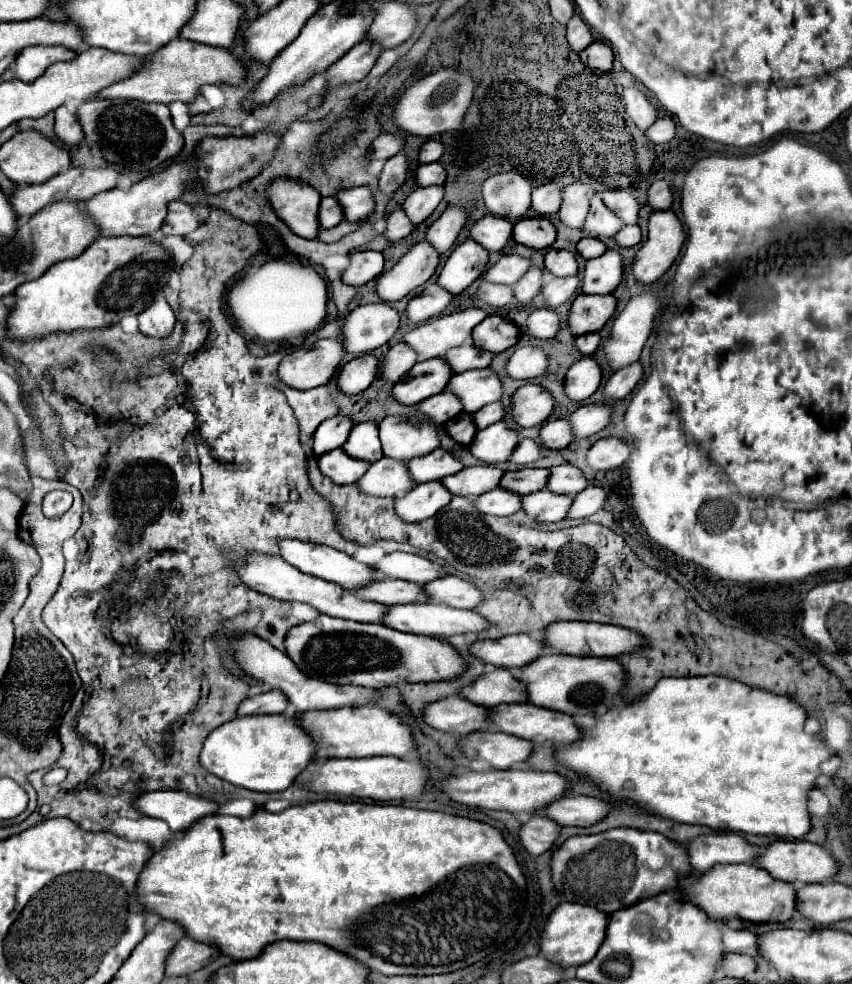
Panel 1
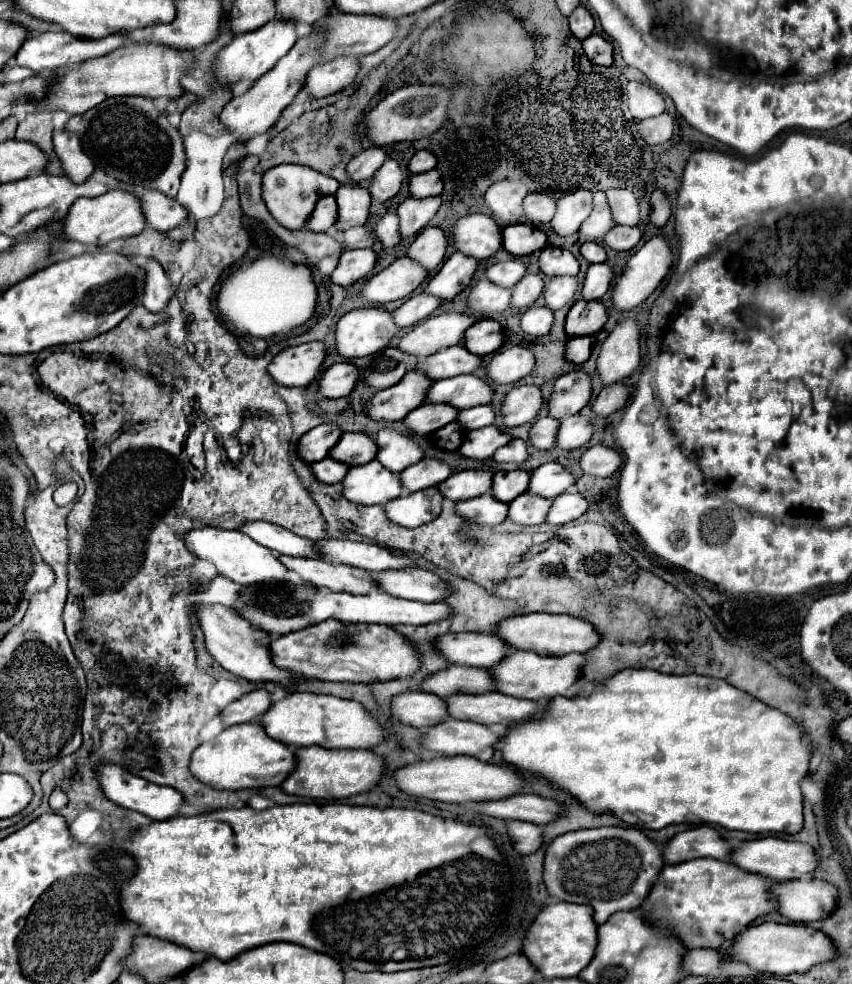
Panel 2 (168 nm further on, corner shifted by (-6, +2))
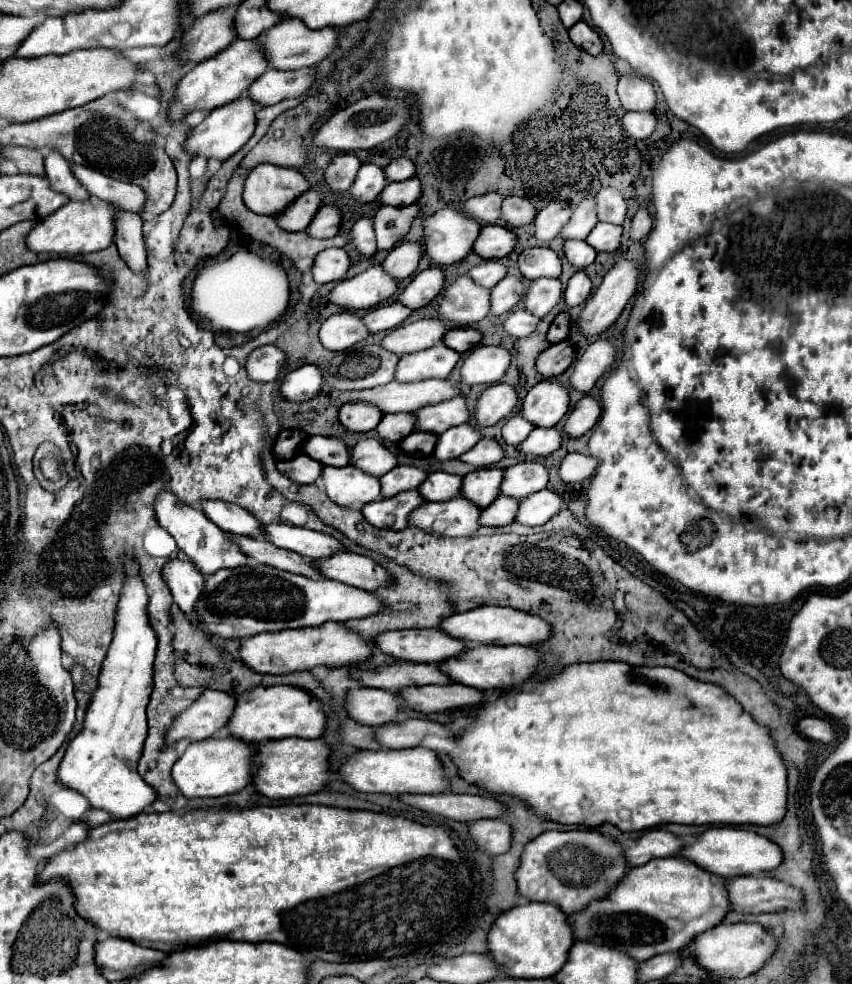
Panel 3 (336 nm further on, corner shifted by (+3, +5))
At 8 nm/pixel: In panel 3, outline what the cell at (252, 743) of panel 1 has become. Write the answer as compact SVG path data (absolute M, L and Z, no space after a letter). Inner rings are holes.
M220 736L220 738L206 738L200 742L192 742L182 758L172 768L172 778L182 790L186 798L214 798L240 792L246 784L250 784L256 768L256 746L238 740L236 736Z

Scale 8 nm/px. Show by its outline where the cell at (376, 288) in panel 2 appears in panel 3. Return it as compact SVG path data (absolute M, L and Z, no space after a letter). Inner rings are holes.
M372 266L354 278L340 280L330 292L330 302L348 310L362 310L388 300L396 290L398 280L386 276L382 266Z

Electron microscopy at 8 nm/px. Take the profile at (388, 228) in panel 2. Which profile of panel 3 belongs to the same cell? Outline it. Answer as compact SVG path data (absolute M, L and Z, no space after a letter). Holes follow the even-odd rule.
M360 218L352 228L352 240L360 254L372 256L376 254L376 236L374 236L374 222L372 218Z

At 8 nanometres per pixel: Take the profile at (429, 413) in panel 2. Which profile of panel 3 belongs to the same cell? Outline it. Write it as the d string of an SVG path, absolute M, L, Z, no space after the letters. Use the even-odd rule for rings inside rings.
M412 412L384 414L376 430L380 438L390 440L390 442L400 442L400 438L406 438L414 430L414 414Z

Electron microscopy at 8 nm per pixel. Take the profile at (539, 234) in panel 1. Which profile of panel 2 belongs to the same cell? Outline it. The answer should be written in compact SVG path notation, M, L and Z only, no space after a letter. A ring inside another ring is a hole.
M511 225L501 231L503 237L503 249L515 257L531 255L533 251L539 251L547 247L547 235L539 231L533 225Z

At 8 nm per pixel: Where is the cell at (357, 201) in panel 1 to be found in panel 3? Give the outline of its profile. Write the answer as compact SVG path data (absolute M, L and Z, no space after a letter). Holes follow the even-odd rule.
M322 206L314 216L312 224L306 228L306 232L314 238L332 238L338 234L340 222L342 222L342 216L336 206Z

